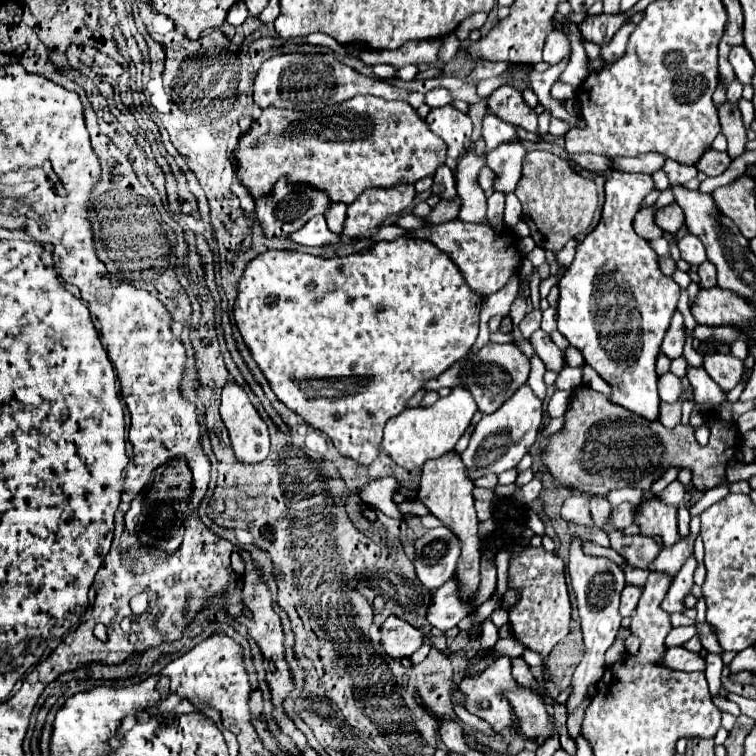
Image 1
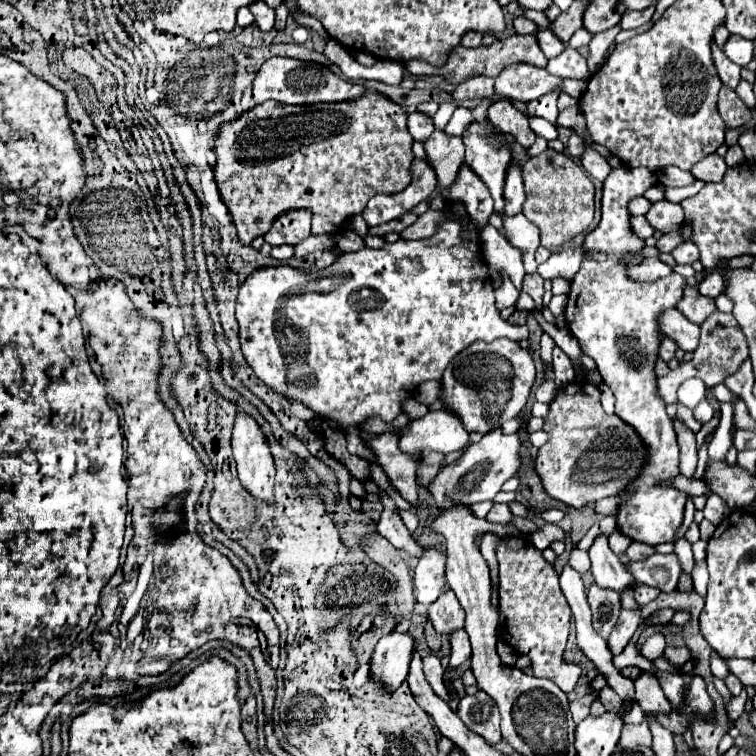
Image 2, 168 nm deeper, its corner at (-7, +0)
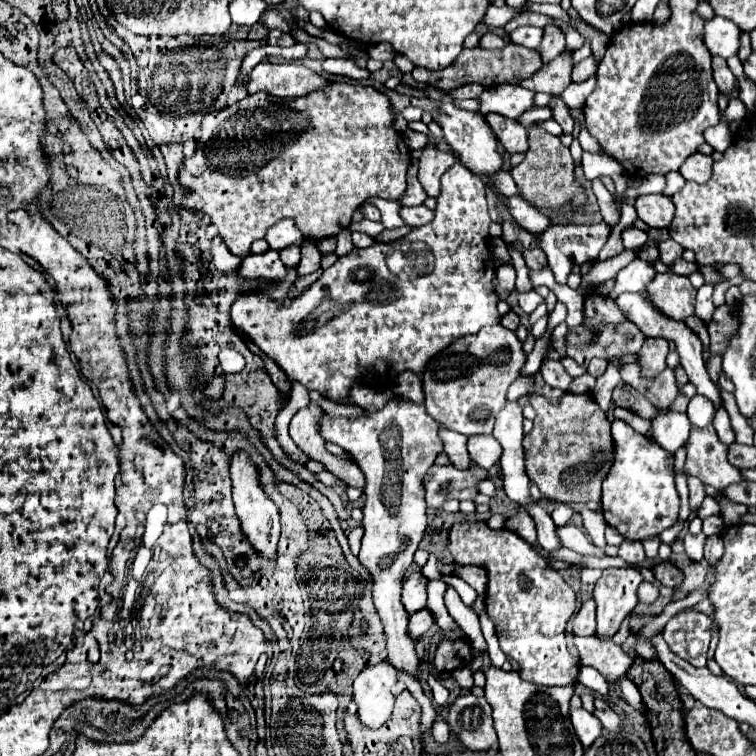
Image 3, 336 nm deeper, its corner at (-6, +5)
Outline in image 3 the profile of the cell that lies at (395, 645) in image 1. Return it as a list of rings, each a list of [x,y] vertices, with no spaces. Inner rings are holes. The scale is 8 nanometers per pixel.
[[[381,660],[377,664],[367,664],[353,682],[353,700],[357,704],[359,718],[369,728],[379,728],[389,720],[395,694],[393,686],[397,682],[397,670]]]

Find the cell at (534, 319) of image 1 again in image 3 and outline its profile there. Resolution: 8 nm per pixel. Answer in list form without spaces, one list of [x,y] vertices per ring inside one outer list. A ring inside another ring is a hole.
[[[457,162],[441,178],[435,218],[409,232],[409,246],[405,246],[405,250],[401,250],[401,240],[353,248],[293,298],[289,306],[269,298],[263,290],[243,292],[231,306],[233,326],[259,346],[289,380],[297,380],[307,390],[317,390],[331,402],[345,404],[351,394],[351,384],[365,384],[363,376],[367,372],[381,380],[377,384],[391,384],[405,370],[421,376],[429,360],[457,338],[501,322],[497,294],[491,284],[495,268],[491,264],[491,254],[487,254],[489,224],[491,218],[483,182],[471,178],[467,168]]]

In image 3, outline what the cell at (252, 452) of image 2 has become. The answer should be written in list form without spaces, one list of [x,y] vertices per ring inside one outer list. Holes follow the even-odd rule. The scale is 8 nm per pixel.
[[[237,450],[231,458],[231,480],[233,480],[233,502],[235,514],[241,520],[243,534],[249,538],[253,548],[267,558],[275,558],[277,540],[279,540],[279,508],[277,504],[265,494],[263,484],[259,482],[259,468],[253,464],[251,456],[243,450]]]

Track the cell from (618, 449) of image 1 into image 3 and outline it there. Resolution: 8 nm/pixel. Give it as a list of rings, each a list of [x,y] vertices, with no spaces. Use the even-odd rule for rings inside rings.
[[[565,392],[559,404],[551,404],[545,396],[533,396],[531,406],[537,416],[533,420],[533,430],[523,438],[529,478],[539,486],[541,494],[553,502],[599,502],[601,482],[615,458],[611,422],[605,412],[591,394],[573,392]]]

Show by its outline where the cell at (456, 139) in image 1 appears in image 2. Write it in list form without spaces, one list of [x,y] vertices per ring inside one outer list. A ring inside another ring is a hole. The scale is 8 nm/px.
[[[436,129],[424,143],[424,149],[426,149],[426,163],[436,171],[438,189],[450,187],[464,161],[462,137],[448,137],[440,129]]]

